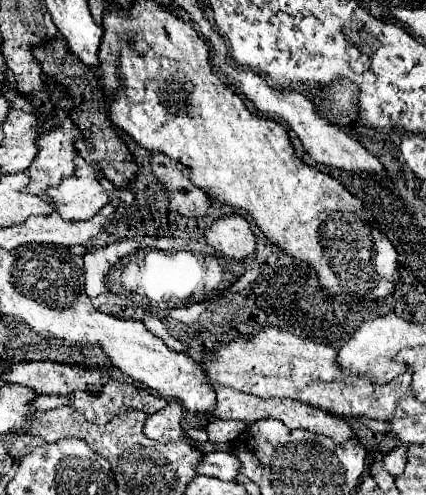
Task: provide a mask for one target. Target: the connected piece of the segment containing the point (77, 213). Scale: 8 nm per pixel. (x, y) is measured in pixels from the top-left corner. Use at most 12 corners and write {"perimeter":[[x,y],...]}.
{"perimeter":[[77,157],[71,177],[45,191],[67,221],[91,219],[105,203],[99,167]]}

